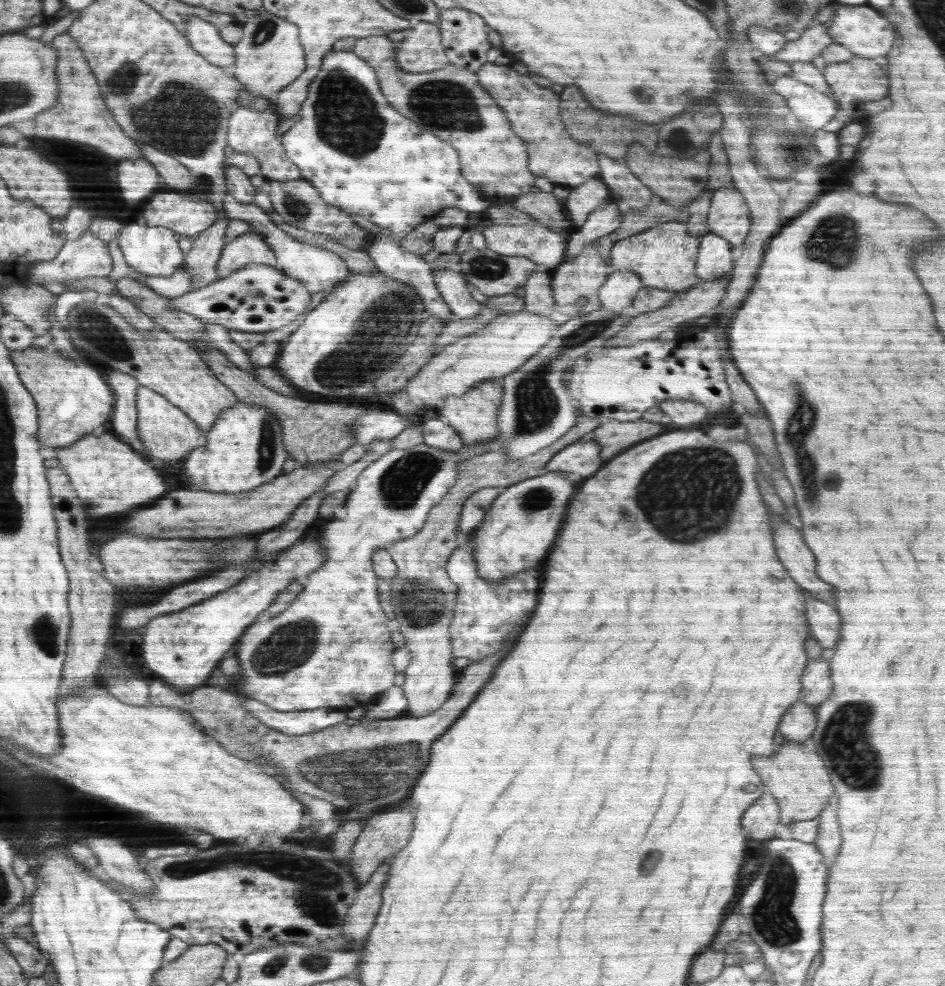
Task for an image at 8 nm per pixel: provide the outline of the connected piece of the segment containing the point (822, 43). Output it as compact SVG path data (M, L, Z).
M816 22L805 31L800 32L800 37L788 40L788 44L776 55L770 58L789 63L800 61L810 63L815 57L820 57L826 46L834 43L828 33L826 23Z

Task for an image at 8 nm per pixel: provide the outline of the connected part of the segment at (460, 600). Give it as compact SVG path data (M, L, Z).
M470 541L461 542L460 546L450 554L446 572L458 588L454 618L450 621L453 658L464 657L474 663L492 654L498 654L506 646L510 636L514 638L514 634L522 630L522 624L528 616L526 610L534 610L538 602L541 583L537 573L526 570L506 578L500 584L488 584L478 576Z

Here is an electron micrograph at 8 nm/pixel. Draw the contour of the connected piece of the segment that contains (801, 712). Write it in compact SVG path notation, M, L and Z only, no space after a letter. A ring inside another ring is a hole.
M798 700L788 710L790 712L786 712L782 722L779 722L778 732L790 742L807 742L817 726L815 709L804 700Z

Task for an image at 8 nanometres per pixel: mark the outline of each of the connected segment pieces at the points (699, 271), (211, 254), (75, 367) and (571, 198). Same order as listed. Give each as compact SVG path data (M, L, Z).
M711 231L700 238L697 261L695 265L696 277L702 280L718 280L734 268L732 246L718 234Z
M228 216L218 218L210 228L196 234L192 241L192 250L185 253L185 266L191 275L191 292L208 287L219 279L217 267L222 248L225 245L226 225L230 222Z
M32 344L20 352L14 350L14 364L18 364L17 373L22 376L22 384L30 388L30 394L34 392L33 400L38 400L42 432L37 432L37 436L42 436L42 446L46 446L48 451L78 442L110 418L115 402L112 389L88 361L66 358L61 352L48 354L44 348Z
M592 178L580 186L571 187L564 206L574 229L582 226L588 216L606 204L609 198L611 193L600 178Z

